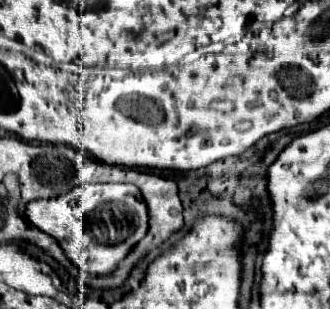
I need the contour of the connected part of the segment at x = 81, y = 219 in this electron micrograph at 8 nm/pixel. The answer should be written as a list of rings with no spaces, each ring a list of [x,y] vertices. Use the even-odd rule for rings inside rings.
[[[118,183],[80,185],[62,197],[32,201],[26,205],[26,217],[40,231],[50,233],[86,275],[112,273],[148,229],[146,203],[138,187]]]

